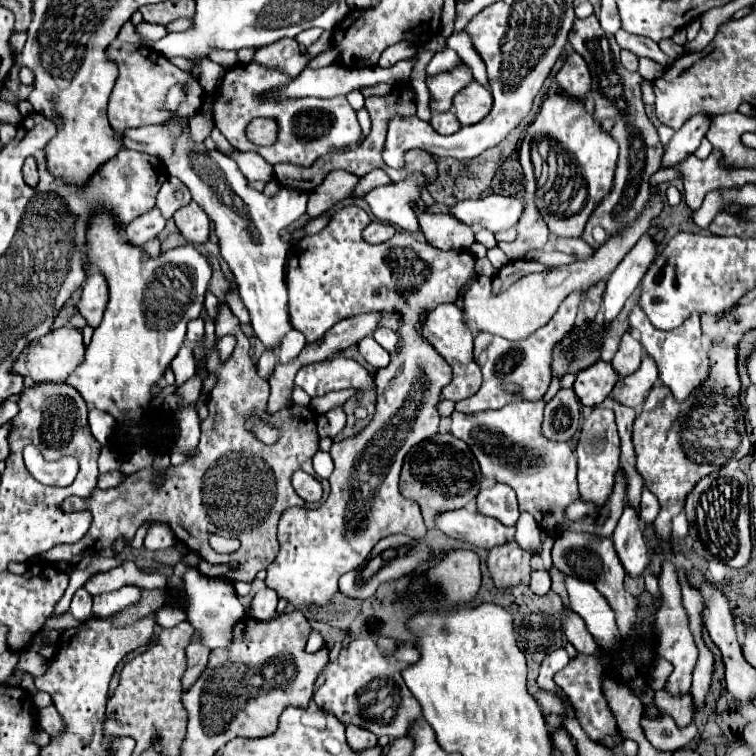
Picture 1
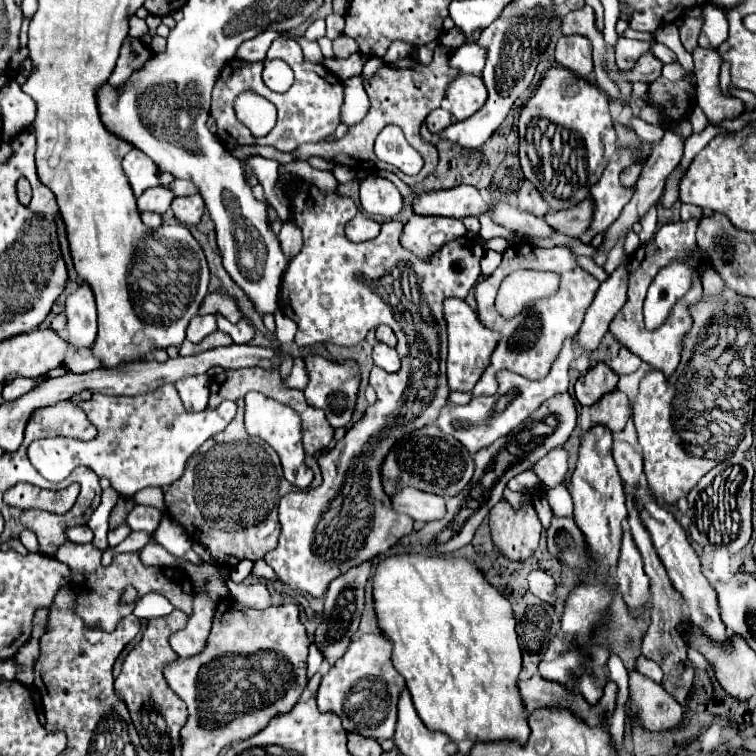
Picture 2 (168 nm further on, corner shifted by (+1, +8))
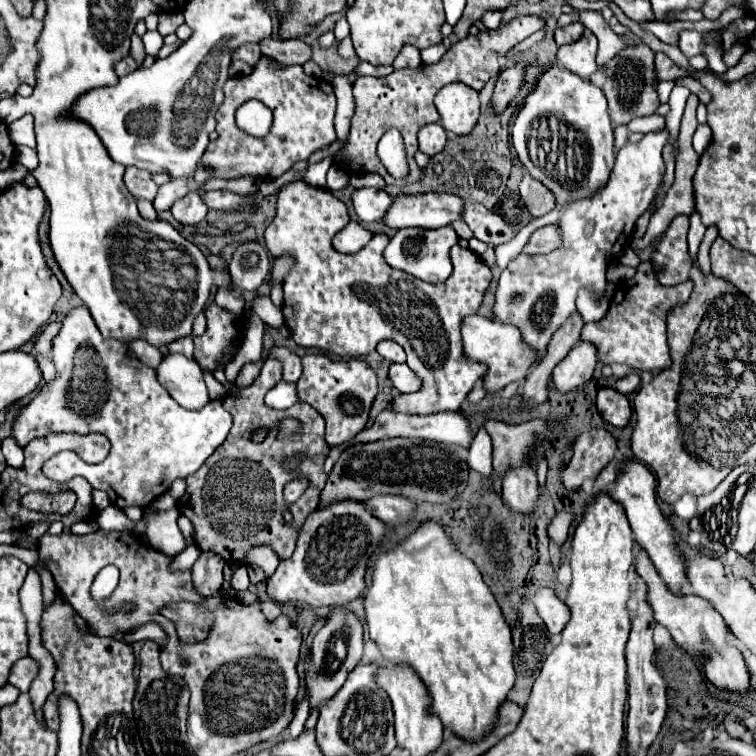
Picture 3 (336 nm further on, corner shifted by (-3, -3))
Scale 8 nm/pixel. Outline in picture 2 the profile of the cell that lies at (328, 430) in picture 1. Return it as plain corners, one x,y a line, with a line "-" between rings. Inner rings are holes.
306,354
304,358
304,368
308,372
308,386
304,388
306,402
314,408
322,408
326,412
326,418
332,428
348,426
352,420
352,412
356,406
358,398
358,384
360,384
360,366
356,360
344,360
344,362
330,362
322,356

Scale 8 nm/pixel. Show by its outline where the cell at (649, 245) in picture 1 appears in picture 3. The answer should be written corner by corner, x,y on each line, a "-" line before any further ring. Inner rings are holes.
576,343
568,357
560,361
554,369
554,385
560,391
570,391
586,381
590,381
596,367
596,351
588,347
588,343

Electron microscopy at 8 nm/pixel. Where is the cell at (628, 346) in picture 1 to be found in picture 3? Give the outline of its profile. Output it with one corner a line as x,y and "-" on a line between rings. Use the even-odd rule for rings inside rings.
630,373
630,375
626,375
626,377
622,377
622,379
616,381
616,389
620,393
624,393
624,395
636,391
638,385
640,385
640,375
638,373

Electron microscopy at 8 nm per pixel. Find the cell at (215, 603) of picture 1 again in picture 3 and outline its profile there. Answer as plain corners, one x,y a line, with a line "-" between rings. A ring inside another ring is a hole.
172,507
168,511
152,513
148,517
148,529
146,529
150,545
156,551
164,551
164,555
172,555
172,557
180,555
188,547
186,537
182,535
182,531
176,523
178,515
180,515
180,511
176,507

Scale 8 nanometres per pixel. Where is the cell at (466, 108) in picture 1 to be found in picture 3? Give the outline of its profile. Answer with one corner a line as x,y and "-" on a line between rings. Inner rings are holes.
452,83
436,95
434,103
446,131
468,135
474,129
480,115
480,97
476,89
464,83

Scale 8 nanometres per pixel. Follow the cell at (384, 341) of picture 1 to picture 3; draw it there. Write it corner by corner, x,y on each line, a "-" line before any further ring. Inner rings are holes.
380,341
378,347
376,347
376,351
378,351
384,359
388,359
388,361
392,361
392,363
404,363
404,361
406,361
404,349
402,349
398,343
394,343
394,341

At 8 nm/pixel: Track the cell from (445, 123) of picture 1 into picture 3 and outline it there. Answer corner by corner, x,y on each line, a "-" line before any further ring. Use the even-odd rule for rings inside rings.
440,123
434,125
426,125
420,129
418,133
418,147
420,151
424,151
426,155
436,155
446,147
446,131
444,127
440,127

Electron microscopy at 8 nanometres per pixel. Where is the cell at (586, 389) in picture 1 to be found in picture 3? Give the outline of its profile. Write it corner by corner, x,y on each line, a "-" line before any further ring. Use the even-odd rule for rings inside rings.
602,387
598,391
596,407
598,407
602,419
616,425
616,427
624,427
630,421
630,415
632,415
632,409
630,409
626,395
618,393
612,387

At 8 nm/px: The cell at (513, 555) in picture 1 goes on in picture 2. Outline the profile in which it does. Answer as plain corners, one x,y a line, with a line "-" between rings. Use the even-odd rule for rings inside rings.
500,500
490,510
490,530
496,548
510,560
526,560
538,546
542,524
530,502
516,510
510,502

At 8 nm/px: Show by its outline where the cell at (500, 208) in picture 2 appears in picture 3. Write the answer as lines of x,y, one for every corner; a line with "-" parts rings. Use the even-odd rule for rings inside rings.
466,203
464,221
468,223
468,227
472,229
476,239
480,239
488,245
494,245
494,247
500,243
512,241
518,233
516,225
508,223
504,217
486,209
480,203

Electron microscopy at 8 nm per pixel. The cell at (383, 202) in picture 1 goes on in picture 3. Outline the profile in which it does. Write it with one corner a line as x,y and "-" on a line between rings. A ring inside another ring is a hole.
356,189
352,193
352,203
358,217
364,223
372,223
384,219
384,211
392,205
392,197
382,189

